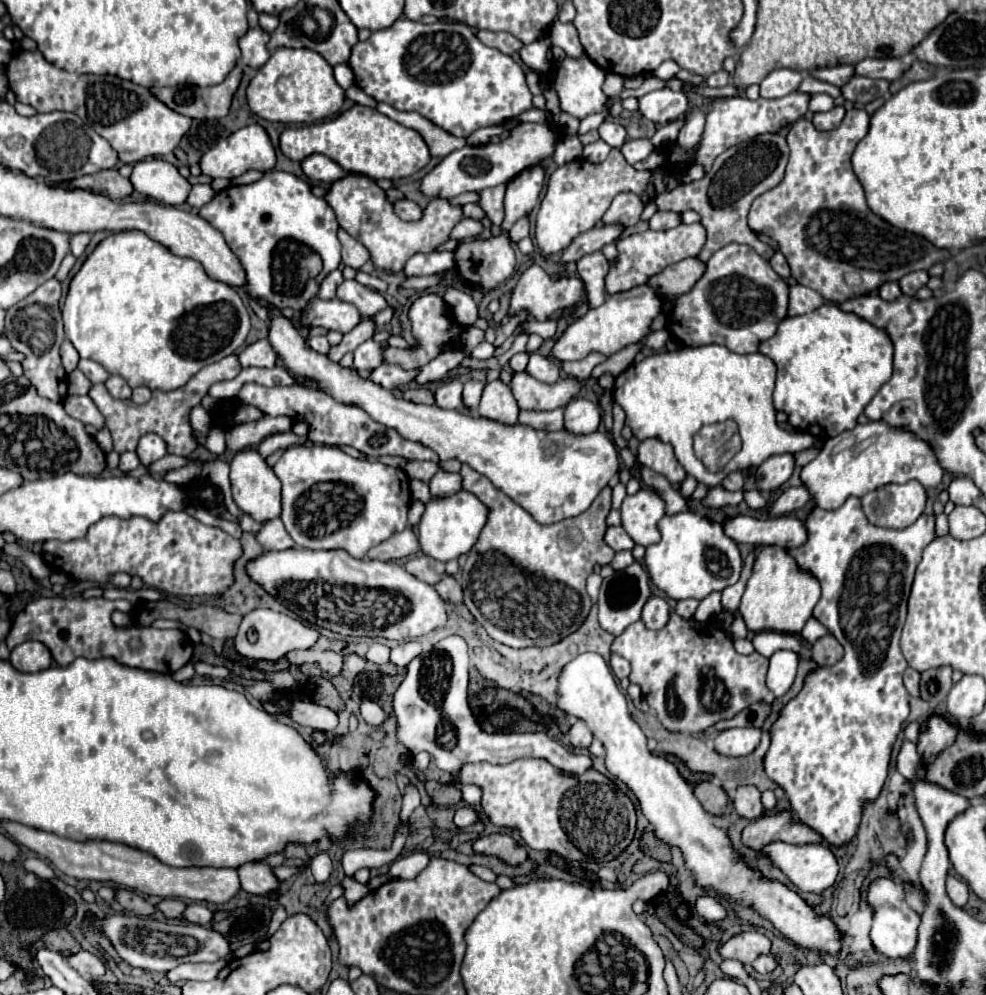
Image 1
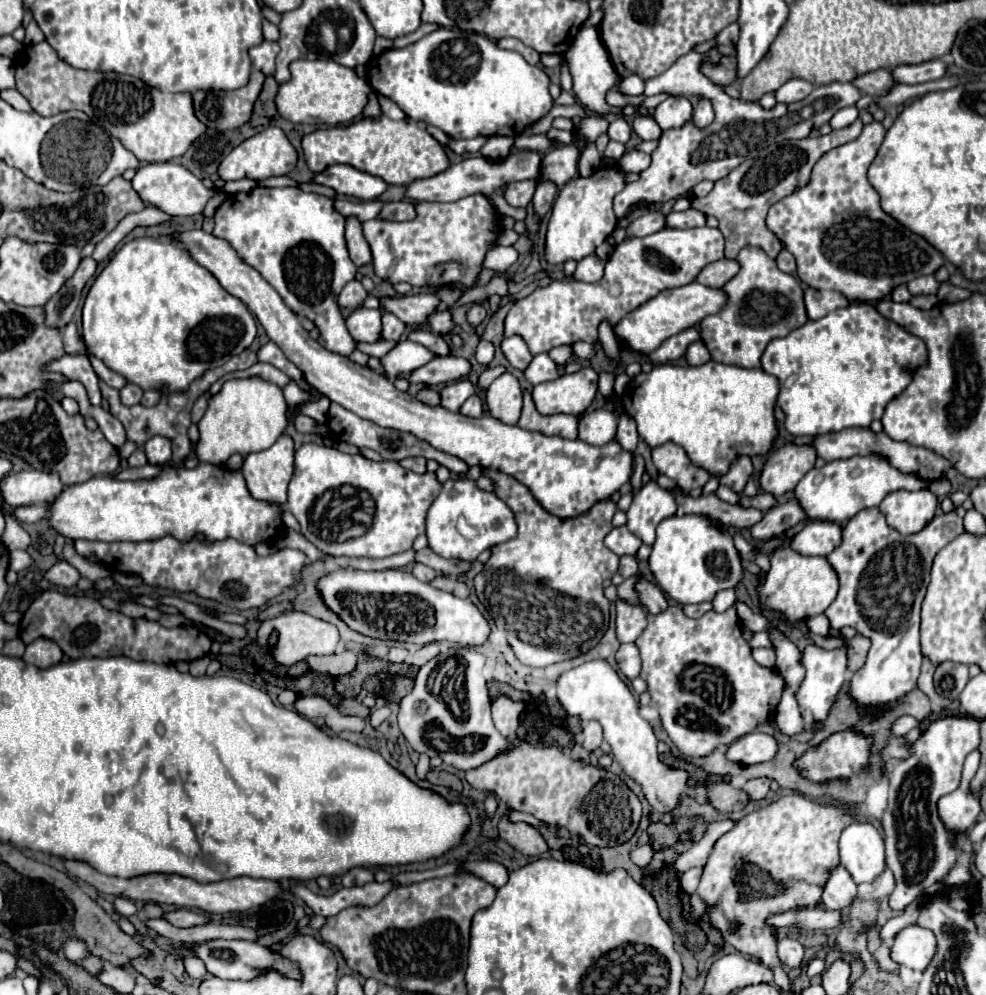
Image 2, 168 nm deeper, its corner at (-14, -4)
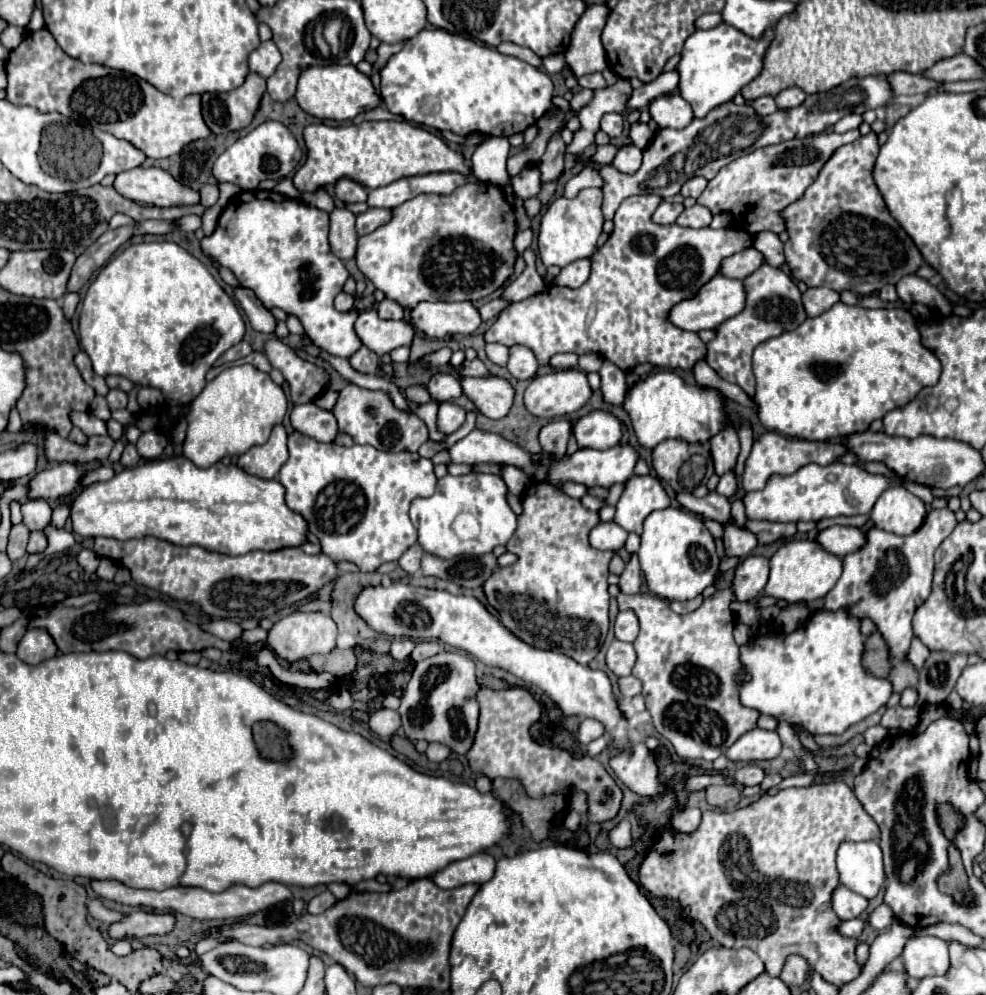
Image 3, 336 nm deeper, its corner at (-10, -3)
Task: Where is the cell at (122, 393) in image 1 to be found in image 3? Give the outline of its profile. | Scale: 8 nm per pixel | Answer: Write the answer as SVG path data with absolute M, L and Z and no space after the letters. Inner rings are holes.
M110 390L106 400L108 400L110 410L122 410L122 408L128 406L128 394L122 392L122 390Z

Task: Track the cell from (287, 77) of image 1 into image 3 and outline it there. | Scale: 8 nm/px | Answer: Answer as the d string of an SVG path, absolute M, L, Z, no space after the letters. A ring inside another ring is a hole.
M340 64L304 68L300 72L294 98L298 106L310 116L316 116L320 120L338 120L338 122L352 120L360 112L372 110L382 104L382 100L374 94L374 86L368 76L358 72L356 66L340 66Z

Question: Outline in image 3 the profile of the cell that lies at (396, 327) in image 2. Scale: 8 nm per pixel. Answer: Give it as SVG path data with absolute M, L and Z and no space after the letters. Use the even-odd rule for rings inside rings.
M384 298L378 304L378 316L384 318L384 320L402 320L404 318L404 308L398 302Z

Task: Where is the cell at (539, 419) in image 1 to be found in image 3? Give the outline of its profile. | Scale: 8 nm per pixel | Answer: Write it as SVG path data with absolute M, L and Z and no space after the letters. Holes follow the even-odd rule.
M566 418L552 420L540 430L540 446L544 452L552 452L556 458L560 458L566 454L568 436L570 436L570 422Z

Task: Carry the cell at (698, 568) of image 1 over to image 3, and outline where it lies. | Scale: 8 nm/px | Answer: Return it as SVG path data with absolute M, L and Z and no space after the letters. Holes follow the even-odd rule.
M664 508L656 510L644 520L644 532L640 536L640 568L646 578L646 586L652 594L664 600L692 600L704 592L704 588L714 586L720 572L720 558L716 552L716 542L704 520L684 508Z

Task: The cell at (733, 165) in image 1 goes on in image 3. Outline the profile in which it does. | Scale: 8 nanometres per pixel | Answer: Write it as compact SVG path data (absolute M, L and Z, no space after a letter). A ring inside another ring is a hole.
M850 130L844 134L822 132L808 138L786 140L768 148L760 148L734 160L724 166L706 186L698 204L706 206L712 214L730 212L736 226L744 226L740 230L756 236L758 232L770 230L780 234L784 230L784 222L780 220L780 210L786 208L792 200L798 200L804 190L816 180L820 168L828 162L836 148L854 142L860 136L858 130Z

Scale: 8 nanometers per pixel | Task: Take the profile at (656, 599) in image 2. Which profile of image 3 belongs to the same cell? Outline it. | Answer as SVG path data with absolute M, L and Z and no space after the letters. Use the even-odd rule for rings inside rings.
M632 556L632 560L626 564L624 574L620 574L620 592L624 594L640 594L642 592L642 570L638 564L638 558Z

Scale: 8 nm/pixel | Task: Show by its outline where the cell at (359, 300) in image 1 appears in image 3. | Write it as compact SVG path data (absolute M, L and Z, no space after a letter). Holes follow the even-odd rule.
M420 302L410 310L410 326L428 338L472 334L482 324L472 302Z

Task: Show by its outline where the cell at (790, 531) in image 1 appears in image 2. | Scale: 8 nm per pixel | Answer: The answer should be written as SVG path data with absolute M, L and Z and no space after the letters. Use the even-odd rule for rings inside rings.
M810 521L792 541L790 547L802 555L830 555L842 541L842 527L832 521Z

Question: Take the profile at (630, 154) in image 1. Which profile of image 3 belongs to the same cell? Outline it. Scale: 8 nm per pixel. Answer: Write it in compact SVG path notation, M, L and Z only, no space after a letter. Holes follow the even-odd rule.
M628 144L628 146L620 148L620 152L616 154L616 158L614 158L614 162L612 162L612 166L614 166L616 170L624 172L624 174L634 174L634 172L638 172L640 164L642 164L642 150L636 148L634 144Z

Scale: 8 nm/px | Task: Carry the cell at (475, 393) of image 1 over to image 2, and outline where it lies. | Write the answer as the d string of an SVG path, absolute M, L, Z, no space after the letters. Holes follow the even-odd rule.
M478 395L468 397L458 413L464 417L482 417L482 399Z

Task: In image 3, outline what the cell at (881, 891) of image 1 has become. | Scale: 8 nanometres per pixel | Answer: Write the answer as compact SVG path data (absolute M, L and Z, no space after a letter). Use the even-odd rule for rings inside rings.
M912 936L902 950L904 968L914 978L944 974L948 970L948 944L936 936Z

